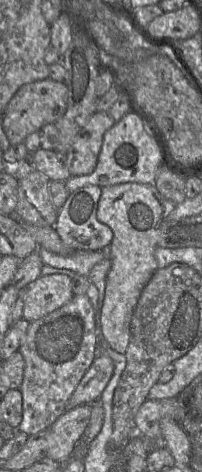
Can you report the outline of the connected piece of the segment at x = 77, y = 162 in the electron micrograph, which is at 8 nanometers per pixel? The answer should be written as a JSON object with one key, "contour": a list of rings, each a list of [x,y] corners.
{"contour":[[[96,111],[75,137],[65,155],[71,176],[91,174],[96,168],[104,134],[115,124],[109,112]]]}

